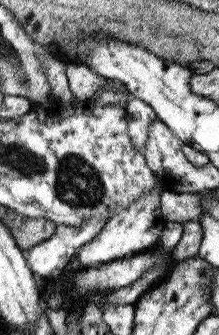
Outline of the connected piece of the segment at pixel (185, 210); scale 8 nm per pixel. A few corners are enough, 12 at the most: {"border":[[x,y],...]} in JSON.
{"border":[[173,190],[161,193],[162,216],[183,223],[200,220],[198,194]]}

